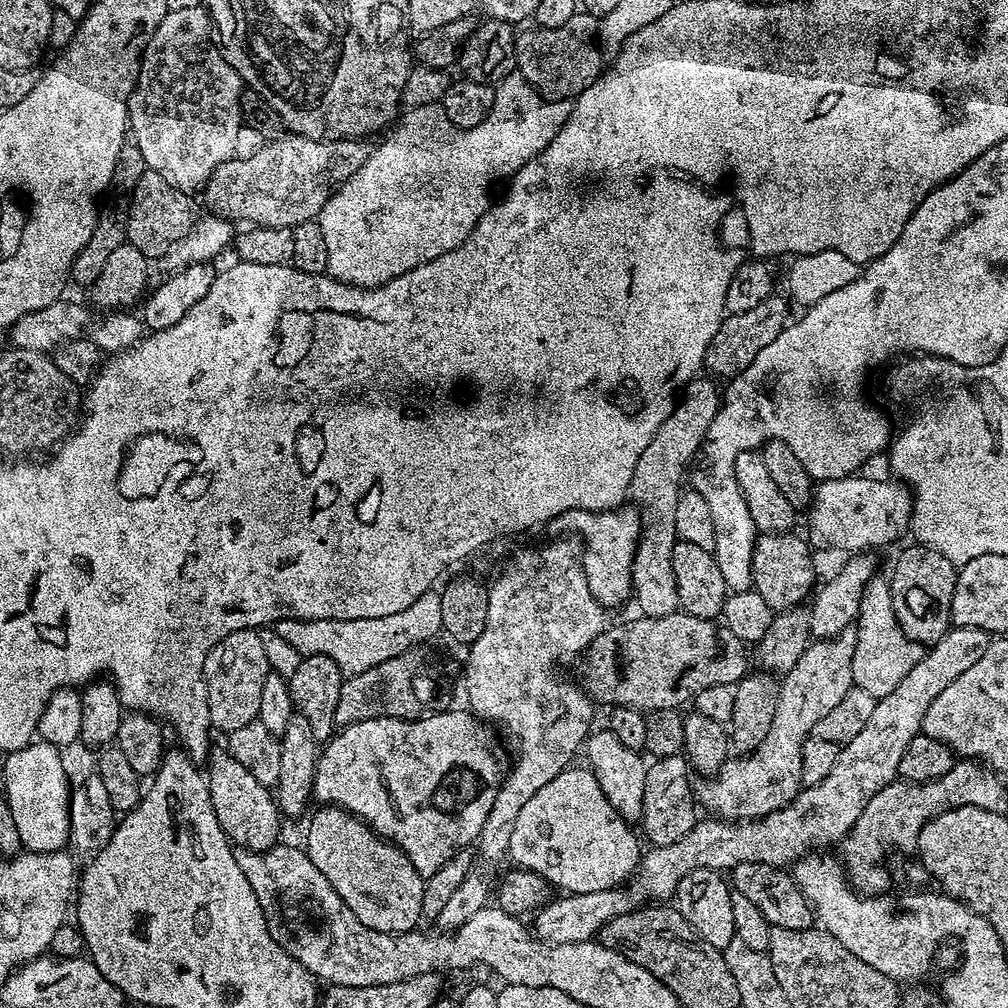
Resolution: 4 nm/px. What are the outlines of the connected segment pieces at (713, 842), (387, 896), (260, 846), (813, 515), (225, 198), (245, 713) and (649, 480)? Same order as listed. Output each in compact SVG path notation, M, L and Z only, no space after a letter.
M949 627L947 634L925 651L914 670L910 670L910 674L906 674L906 678L902 678L890 694L877 699L874 714L870 714L862 731L841 747L834 767L826 778L822 778L822 782L801 787L799 794L786 807L758 820L697 819L686 838L670 846L649 847L641 855L640 863L626 886L598 892L560 894L549 900L535 913L534 934L547 944L586 942L593 939L606 922L627 912L635 912L645 902L671 901L676 895L678 882L690 870L731 870L746 862L788 866L823 849L820 848L823 844L843 841L854 822L864 815L866 802L870 802L882 786L899 777L902 754L906 754L906 746L910 746L912 739L921 735L922 718L926 718L930 702L934 702L934 698L938 698L938 694L942 694L942 690L946 690L958 674L970 670L970 666L986 654L989 643L987 632L977 628Z
M320 806L317 809L316 813L315 811L311 813L312 825L309 826L308 832L312 836L320 836L320 856L318 855L320 869L322 874L326 874L330 886L334 886L339 896L344 897L346 906L350 906L358 922L393 934L413 931L419 925L416 923L421 923L422 920L420 911L425 877L420 876L418 870L414 870L407 854L395 844L377 836L364 821L344 808Z
M227 750L213 751L206 761L206 775L210 790L210 806L214 806L214 814L218 818L218 826L233 845L249 852L265 852L267 848L275 848L280 836L282 817L280 807L276 805L276 797L238 758L234 758Z
M853 474L842 479L819 481L813 489L807 507L809 545L819 548L834 548L845 552L872 550L874 546L886 546L907 535L911 527L911 489L903 481L894 478L872 478Z
M289 135L283 140L270 140L262 150L250 158L233 158L222 162L202 189L204 200L215 215L225 220L239 222L245 220L248 226L286 227L292 229L298 222L316 220L322 206L362 167L362 162L374 151L373 145L364 138L354 140L315 140L305 136Z
M243 628L222 638L222 642L210 649L204 663L204 685L213 729L221 728L221 733L227 734L257 720L258 705L262 702L262 682L266 682L269 671L259 631Z
M693 378L684 385L672 413L668 415L666 422L662 422L662 426L658 426L654 438L650 438L650 446L646 446L646 450L642 450L642 454L638 458L638 466L634 466L634 478L628 487L628 496L637 500L635 503L642 513L640 540L636 543L636 553L632 559L632 596L634 601L636 600L637 606L640 607L639 611L646 616L665 616L680 608L678 588L674 582L674 566L672 565L672 555L677 542L674 530L674 510L678 507L678 498L682 491L680 483L684 480L684 467L695 456L697 459L704 443L704 436L708 433L710 422L714 420L714 414L720 409L722 399L721 389L719 387L716 389L717 381L715 379L700 379Z

